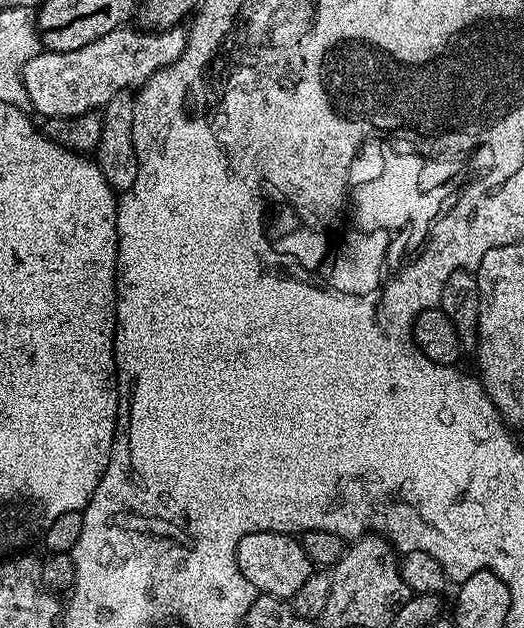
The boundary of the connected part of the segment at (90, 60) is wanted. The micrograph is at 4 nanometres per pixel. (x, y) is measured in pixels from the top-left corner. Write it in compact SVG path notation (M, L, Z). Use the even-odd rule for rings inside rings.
M180 25L172 30L155 32L125 27L98 37L81 49L41 50L28 61L22 74L29 106L46 119L101 110L112 97L141 88L161 68L176 62L186 47L187 34Z

